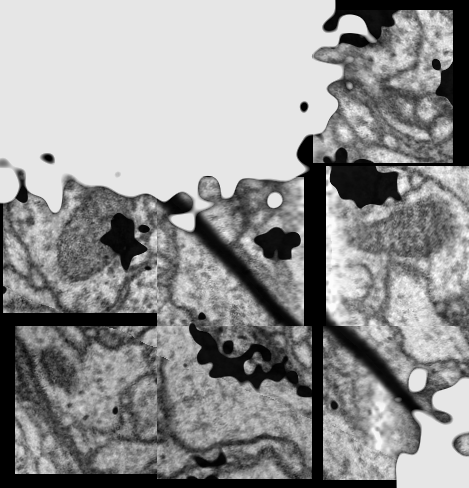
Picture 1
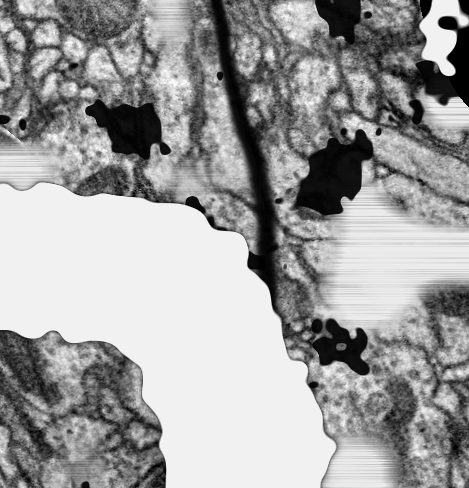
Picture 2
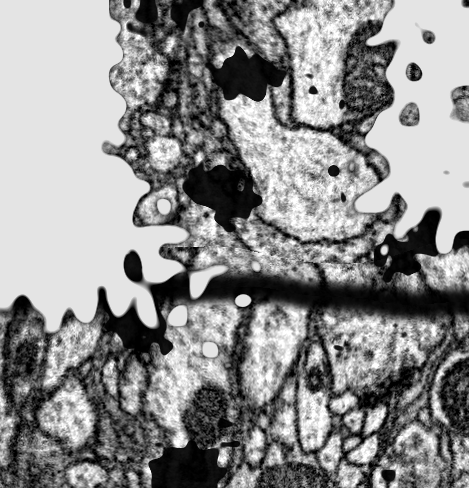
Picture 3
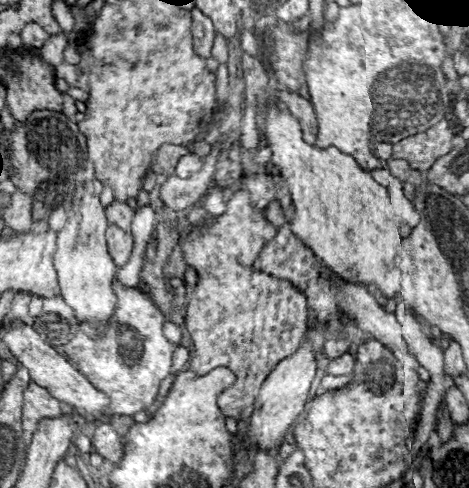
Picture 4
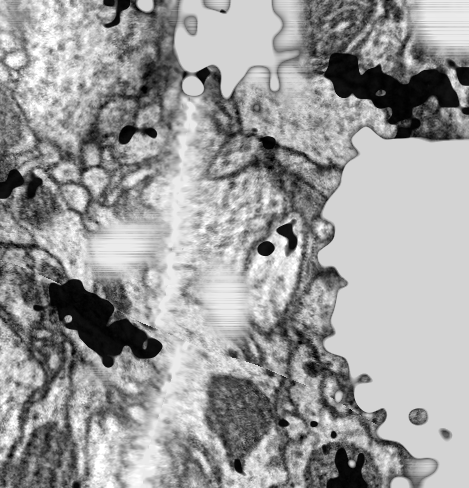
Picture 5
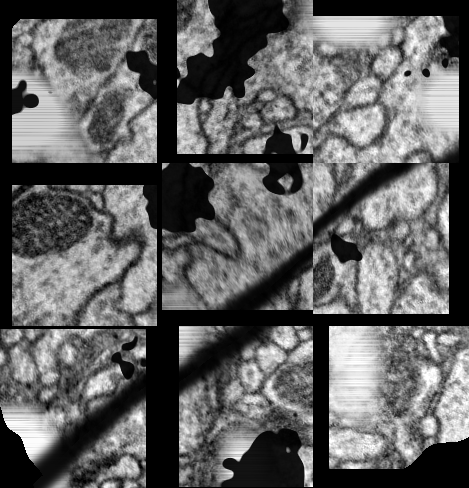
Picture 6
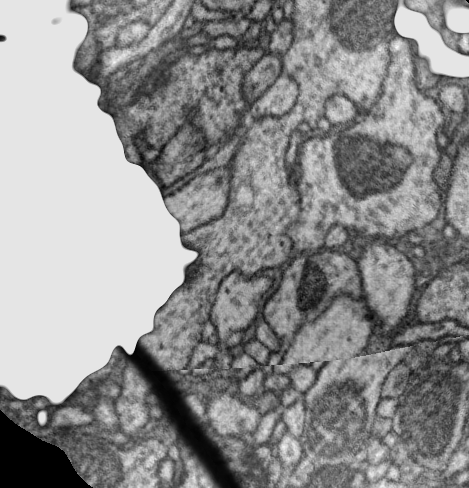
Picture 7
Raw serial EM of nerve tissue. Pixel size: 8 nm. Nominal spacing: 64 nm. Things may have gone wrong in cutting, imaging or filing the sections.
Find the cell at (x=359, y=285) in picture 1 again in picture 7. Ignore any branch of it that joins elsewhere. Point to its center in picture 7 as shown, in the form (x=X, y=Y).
(x=293, y=416)

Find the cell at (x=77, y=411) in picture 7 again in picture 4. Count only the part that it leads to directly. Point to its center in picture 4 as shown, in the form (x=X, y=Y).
(x=297, y=5)

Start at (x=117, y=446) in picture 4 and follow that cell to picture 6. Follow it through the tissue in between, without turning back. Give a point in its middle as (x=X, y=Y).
(x=399, y=230)

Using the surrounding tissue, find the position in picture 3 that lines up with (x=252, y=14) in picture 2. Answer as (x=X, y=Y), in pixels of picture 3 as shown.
(x=114, y=427)

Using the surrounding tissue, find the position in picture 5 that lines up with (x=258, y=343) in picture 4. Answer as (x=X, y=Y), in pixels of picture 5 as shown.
(x=227, y=237)

